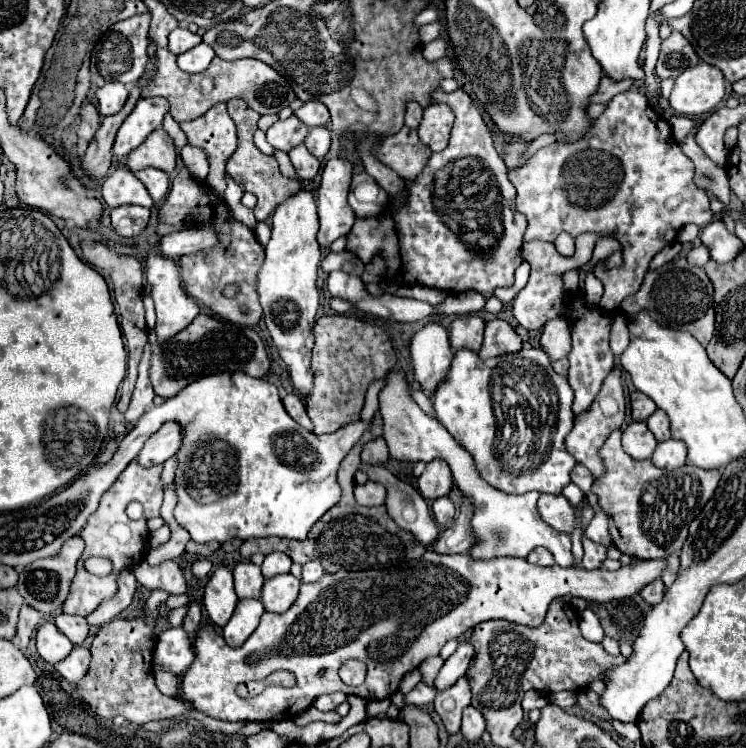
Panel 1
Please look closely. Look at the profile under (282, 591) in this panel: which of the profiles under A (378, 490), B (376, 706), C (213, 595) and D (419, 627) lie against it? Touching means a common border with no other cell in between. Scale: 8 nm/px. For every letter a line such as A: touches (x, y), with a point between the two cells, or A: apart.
A: apart
B: apart
C: apart
D: touches (289, 607)

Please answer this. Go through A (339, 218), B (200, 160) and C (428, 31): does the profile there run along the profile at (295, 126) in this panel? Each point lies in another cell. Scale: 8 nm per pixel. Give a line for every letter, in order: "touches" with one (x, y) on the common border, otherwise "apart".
A: apart
B: apart
C: apart

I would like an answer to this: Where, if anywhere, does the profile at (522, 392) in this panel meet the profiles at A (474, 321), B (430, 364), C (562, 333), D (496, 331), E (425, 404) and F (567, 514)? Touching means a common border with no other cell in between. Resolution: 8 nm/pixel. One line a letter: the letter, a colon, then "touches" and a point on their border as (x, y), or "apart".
A: touches (468, 349)
B: touches (446, 374)
C: touches (546, 353)
D: touches (500, 354)
E: touches (432, 405)
F: touches (551, 493)

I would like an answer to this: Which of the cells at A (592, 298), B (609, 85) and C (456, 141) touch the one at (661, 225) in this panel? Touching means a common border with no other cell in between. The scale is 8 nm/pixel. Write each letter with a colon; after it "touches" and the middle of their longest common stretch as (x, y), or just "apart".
A: touches (601, 284)
B: touches (617, 94)
C: touches (514, 204)

